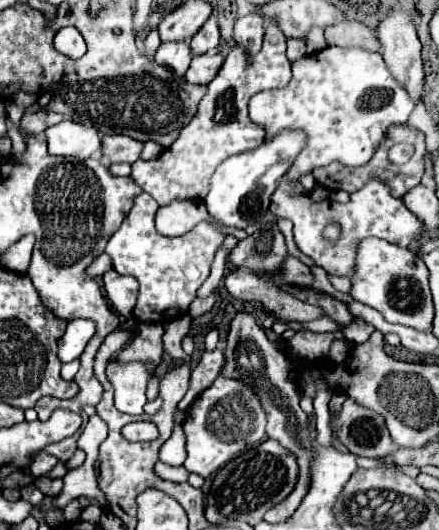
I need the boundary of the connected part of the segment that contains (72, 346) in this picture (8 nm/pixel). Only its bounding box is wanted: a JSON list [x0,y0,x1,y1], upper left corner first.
[58,318,96,362]

